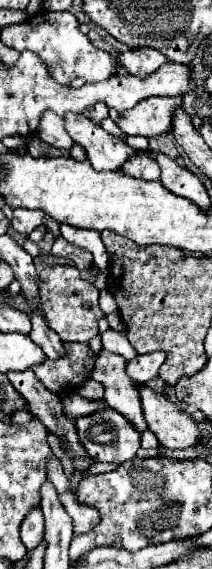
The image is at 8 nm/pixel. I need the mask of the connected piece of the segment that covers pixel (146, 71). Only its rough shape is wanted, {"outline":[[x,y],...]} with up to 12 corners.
{"outline":[[152,47],[120,53],[130,75],[146,79],[168,59]]}

